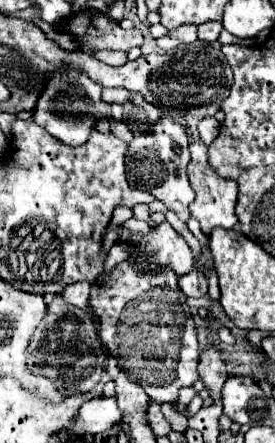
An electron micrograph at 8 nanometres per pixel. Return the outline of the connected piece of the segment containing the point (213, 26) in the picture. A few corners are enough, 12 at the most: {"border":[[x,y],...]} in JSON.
{"border":[[219,21],[197,27],[201,41],[217,41],[223,25]]}

